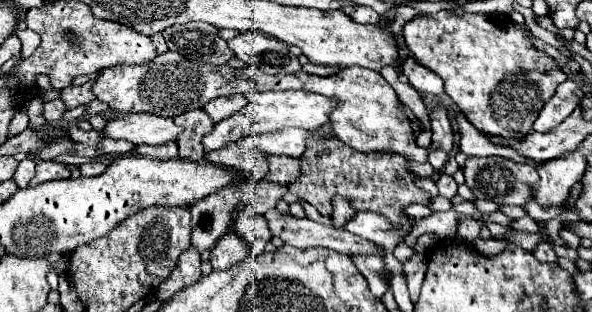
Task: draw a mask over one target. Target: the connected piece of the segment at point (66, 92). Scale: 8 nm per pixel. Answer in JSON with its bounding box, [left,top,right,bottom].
[58,81,96,109]

